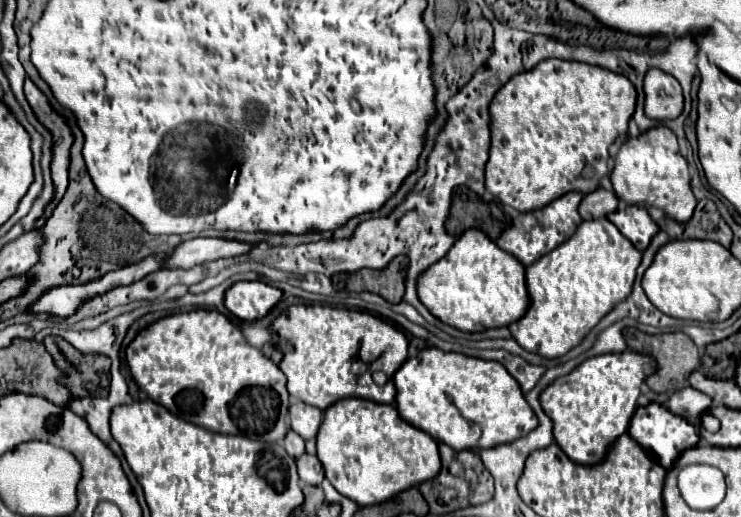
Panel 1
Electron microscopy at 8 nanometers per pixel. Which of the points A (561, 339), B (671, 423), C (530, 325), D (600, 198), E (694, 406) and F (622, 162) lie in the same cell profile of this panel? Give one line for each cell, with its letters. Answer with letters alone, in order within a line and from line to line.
A C
B
D
E
F

